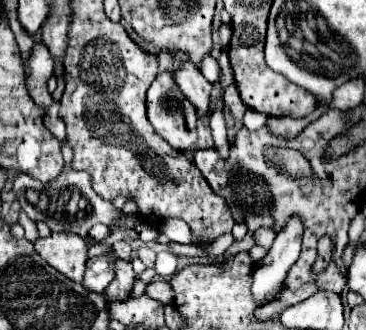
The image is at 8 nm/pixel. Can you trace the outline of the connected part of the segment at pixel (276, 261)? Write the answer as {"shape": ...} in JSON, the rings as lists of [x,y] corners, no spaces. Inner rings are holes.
{"shape":[[[298,215],[290,217],[288,225],[282,227],[282,231],[278,231],[272,249],[256,265],[256,271],[254,271],[252,295],[256,301],[270,295],[274,289],[282,285],[286,273],[290,271],[290,267],[300,255],[302,233],[304,233],[304,225]]]}

